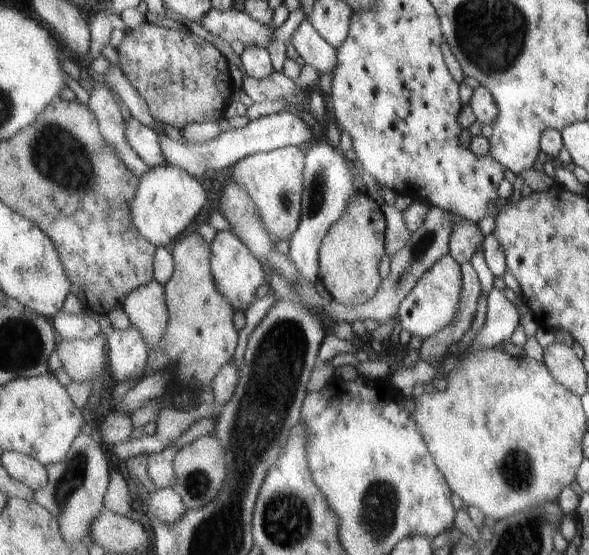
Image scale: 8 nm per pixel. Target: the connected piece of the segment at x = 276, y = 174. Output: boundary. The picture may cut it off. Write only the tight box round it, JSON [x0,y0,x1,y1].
[231,146,306,243]

